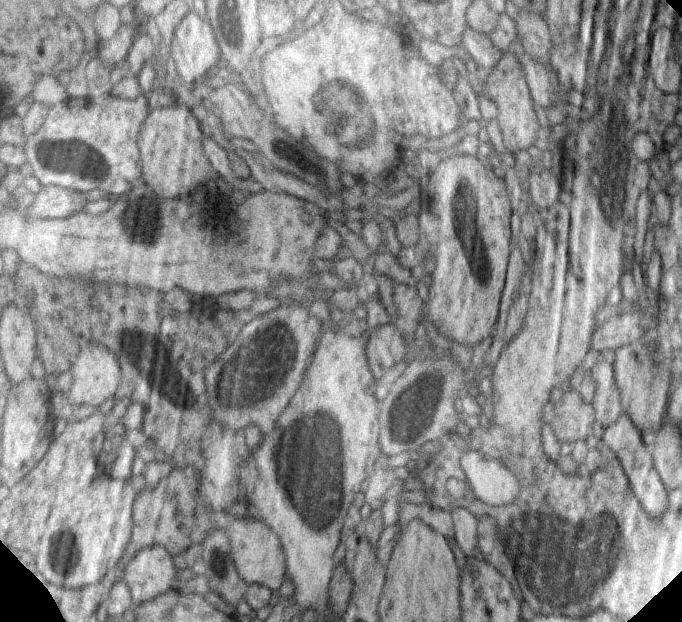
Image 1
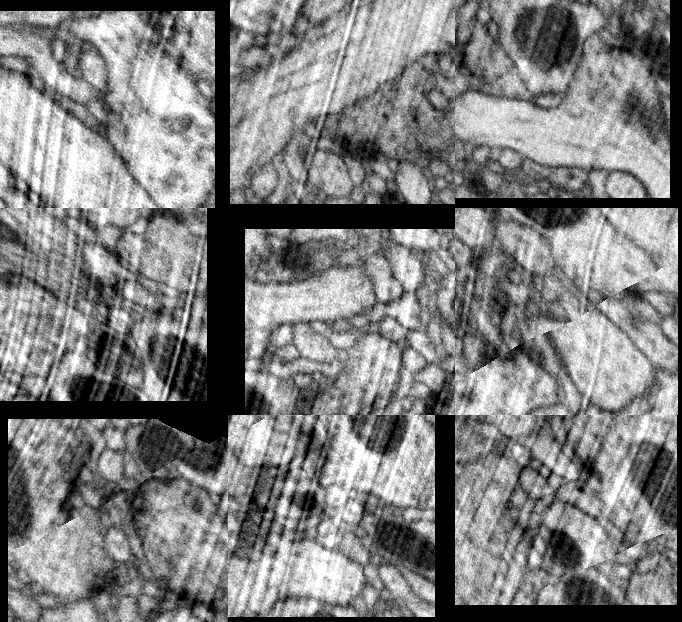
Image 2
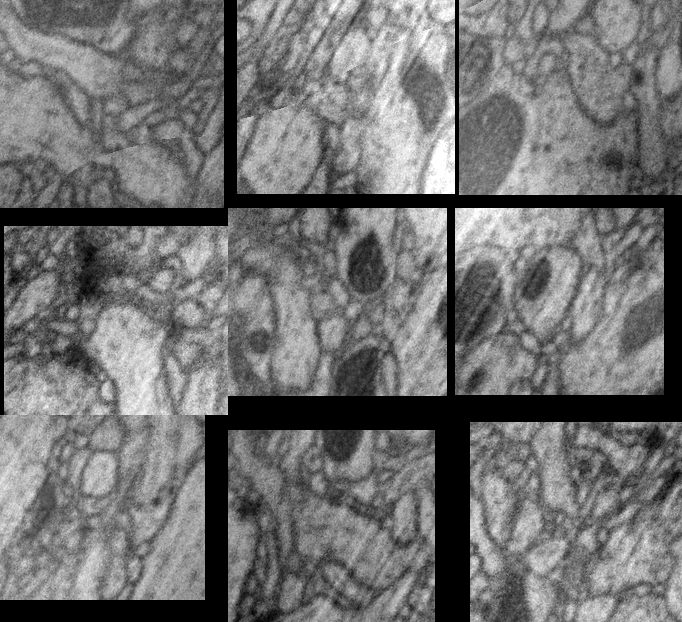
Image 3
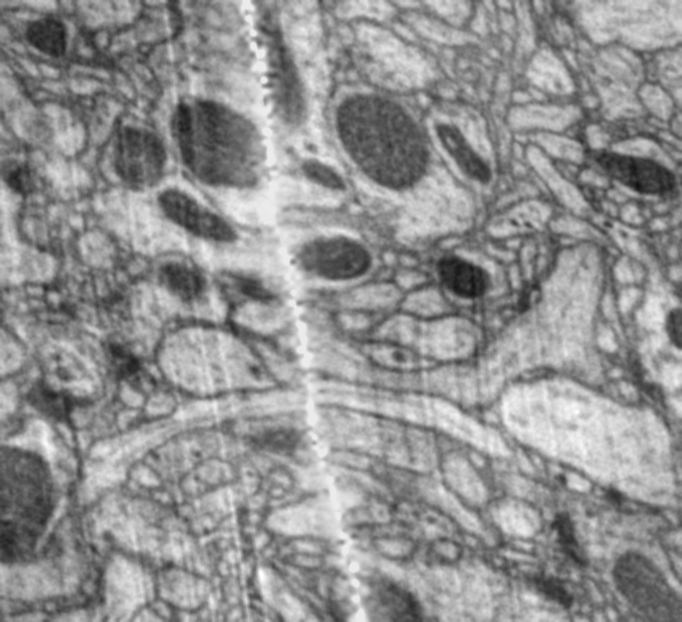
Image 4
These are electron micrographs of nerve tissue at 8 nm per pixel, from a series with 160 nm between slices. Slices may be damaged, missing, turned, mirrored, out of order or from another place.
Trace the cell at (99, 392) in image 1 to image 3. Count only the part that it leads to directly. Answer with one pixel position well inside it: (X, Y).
(39, 293)

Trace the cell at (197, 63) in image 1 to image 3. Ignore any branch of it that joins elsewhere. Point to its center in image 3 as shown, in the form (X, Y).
(341, 2)

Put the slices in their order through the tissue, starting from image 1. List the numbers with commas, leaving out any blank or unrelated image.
1, 2, 3, 4

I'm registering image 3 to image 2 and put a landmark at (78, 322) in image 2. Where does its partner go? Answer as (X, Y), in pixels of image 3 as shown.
(489, 14)

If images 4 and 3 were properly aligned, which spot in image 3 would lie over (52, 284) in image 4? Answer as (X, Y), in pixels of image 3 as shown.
(317, 9)

